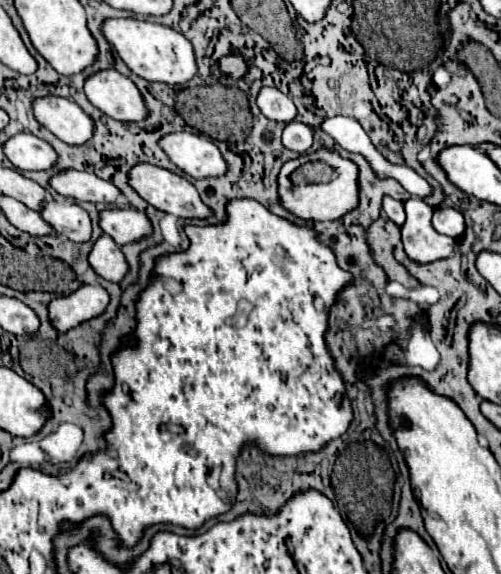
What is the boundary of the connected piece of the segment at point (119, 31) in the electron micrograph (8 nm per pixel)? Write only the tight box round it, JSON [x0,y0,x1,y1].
[101,17,195,85]

